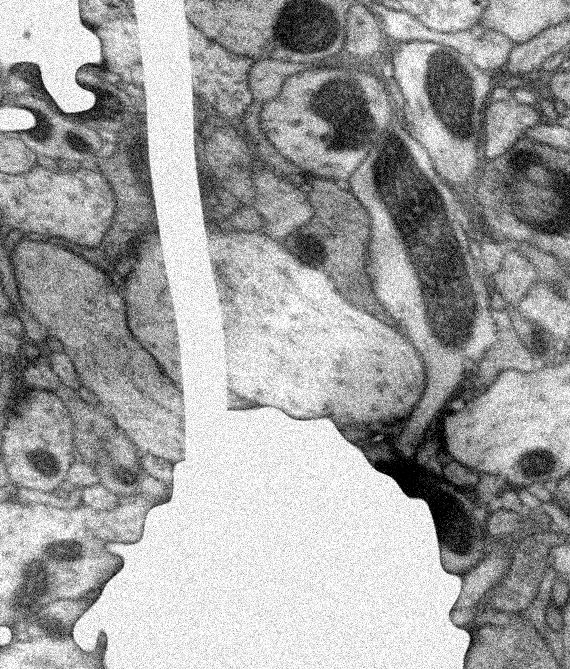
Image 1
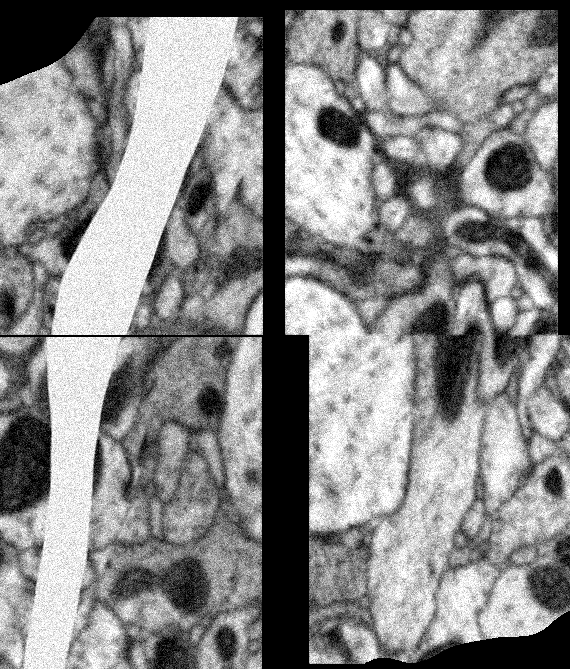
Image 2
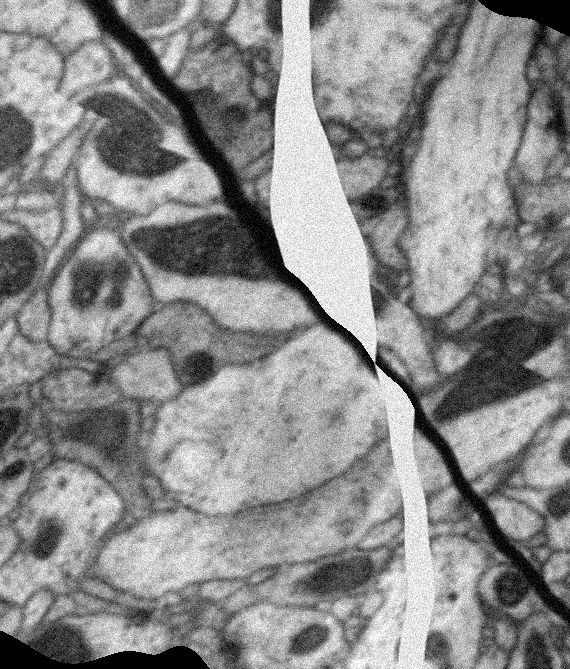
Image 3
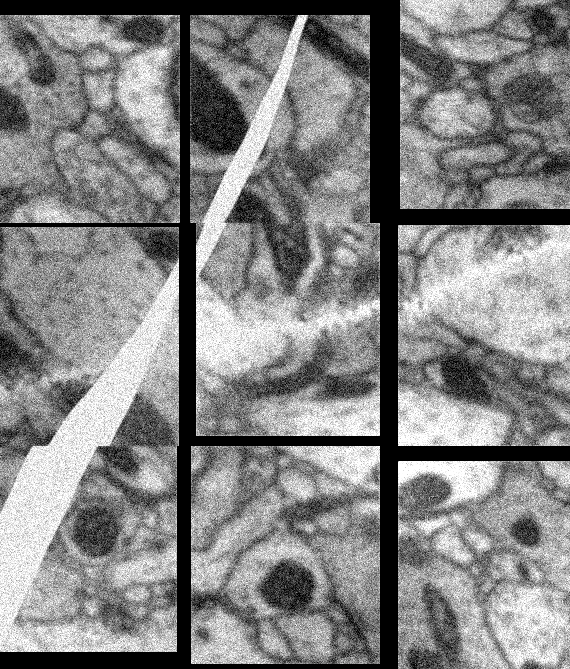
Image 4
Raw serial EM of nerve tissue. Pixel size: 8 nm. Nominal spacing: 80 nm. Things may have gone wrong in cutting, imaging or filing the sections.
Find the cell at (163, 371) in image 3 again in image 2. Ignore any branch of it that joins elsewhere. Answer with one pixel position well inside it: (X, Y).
(174, 440)

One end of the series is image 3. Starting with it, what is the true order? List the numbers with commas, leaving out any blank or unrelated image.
3, 1, 2, 4

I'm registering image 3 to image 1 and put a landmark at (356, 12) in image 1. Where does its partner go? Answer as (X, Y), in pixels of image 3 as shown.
(17, 220)

